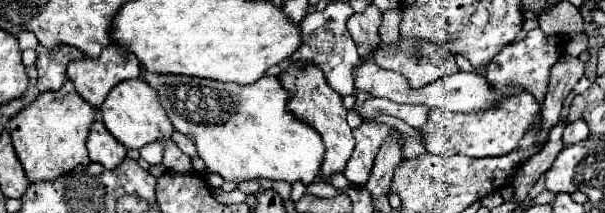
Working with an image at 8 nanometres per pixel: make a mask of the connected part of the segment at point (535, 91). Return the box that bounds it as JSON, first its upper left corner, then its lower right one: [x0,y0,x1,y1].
[486,29,562,103]

